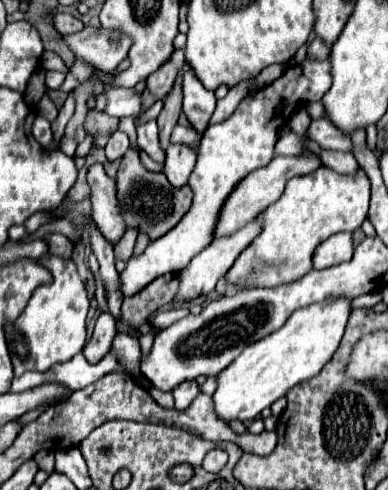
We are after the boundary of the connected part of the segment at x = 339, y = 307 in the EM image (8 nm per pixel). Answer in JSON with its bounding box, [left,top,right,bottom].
[213,298,351,422]

